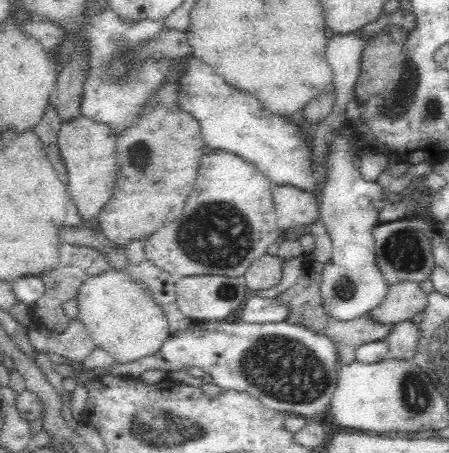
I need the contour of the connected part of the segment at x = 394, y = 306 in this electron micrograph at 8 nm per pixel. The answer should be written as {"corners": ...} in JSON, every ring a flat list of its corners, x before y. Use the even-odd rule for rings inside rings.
{"corners":[[402,280,391,284,384,300,369,310,369,317,378,324,394,325,412,319,427,303,427,293,420,289,419,283]]}

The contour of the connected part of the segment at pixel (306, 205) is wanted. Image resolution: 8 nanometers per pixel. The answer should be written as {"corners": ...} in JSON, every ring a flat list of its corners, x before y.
{"corners":[[290,184,275,185,272,190,277,225,282,232,294,227,310,228,320,220,318,201,311,192]]}

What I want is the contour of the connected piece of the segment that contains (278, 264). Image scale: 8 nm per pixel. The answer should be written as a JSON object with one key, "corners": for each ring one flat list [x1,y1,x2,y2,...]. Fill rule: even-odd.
{"corners":[[268,253,252,261,250,268,247,268,244,274,245,283,250,292,272,288,280,284,285,263,277,255]]}

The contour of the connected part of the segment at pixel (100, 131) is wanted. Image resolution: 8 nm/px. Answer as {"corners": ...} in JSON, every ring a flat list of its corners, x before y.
{"corners":[[82,115,62,123,58,133,60,157,68,173,67,188,78,209,78,215,90,223,99,219,104,204,112,198,117,176,117,138,106,124]]}

